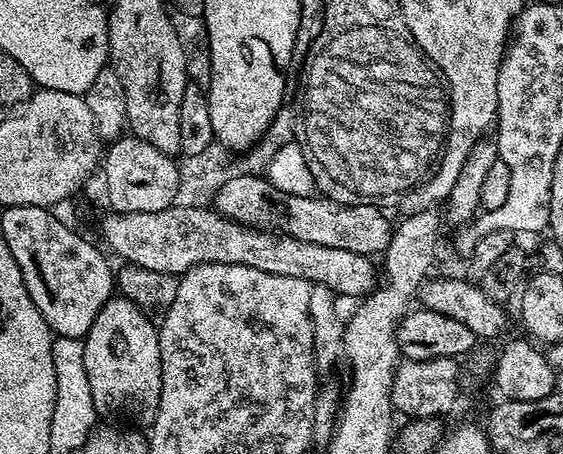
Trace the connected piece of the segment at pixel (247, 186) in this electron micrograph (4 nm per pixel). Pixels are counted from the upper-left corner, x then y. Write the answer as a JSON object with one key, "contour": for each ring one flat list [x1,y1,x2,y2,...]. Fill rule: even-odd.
{"contour":[[229,176,228,182,218,191,214,209,226,219,237,221,248,229,271,227,289,237,306,243,318,243,322,247,342,247,342,251,354,251,364,257,383,255,392,241,393,222,388,222,383,208,371,205,339,205,323,195,302,197,275,189,267,176]]}

